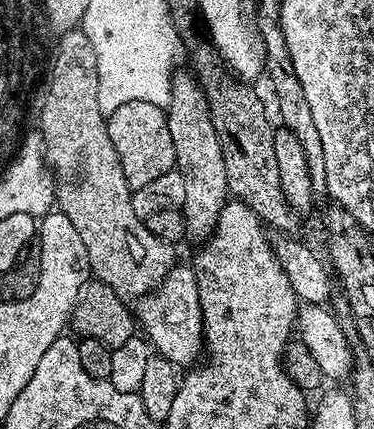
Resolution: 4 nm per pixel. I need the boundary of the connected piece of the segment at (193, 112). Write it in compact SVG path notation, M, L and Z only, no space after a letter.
M177 71L172 77L172 97L166 105L170 138L174 138L174 154L176 155L175 171L182 174L186 182L186 202L183 206L184 235L188 240L203 242L211 236L214 226L218 222L218 214L222 214L222 206L230 199L228 183L226 182L226 162L222 162L222 146L216 137L212 112L208 108L208 100L204 97L204 89L200 81L191 71Z

